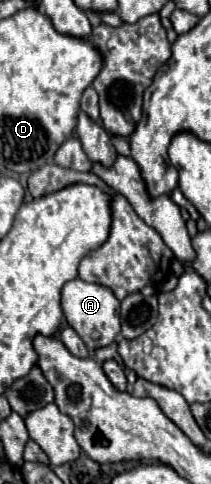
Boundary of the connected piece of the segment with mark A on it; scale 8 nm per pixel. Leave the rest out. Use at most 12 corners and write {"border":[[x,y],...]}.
{"border":[[81,278],[61,290],[67,324],[89,348],[121,332],[119,300]]}

